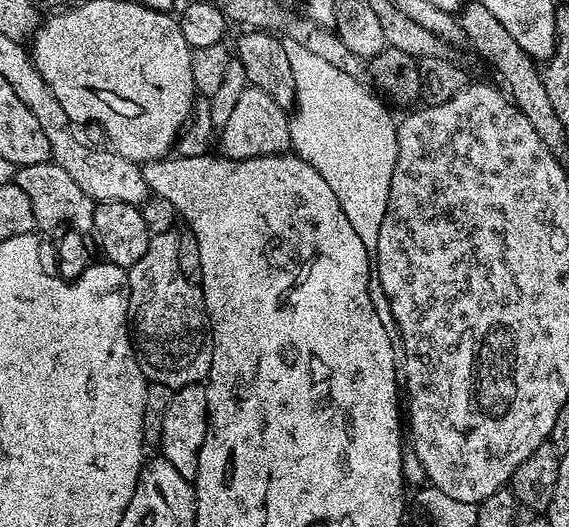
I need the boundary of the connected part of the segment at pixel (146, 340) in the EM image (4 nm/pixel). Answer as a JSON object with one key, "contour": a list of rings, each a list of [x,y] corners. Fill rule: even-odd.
{"contour":[[[175,230],[153,234],[148,240],[146,253],[138,257],[128,272],[128,309],[130,327],[134,332],[134,343],[139,354],[156,371],[164,374],[164,383],[168,389],[185,387],[201,382],[207,376],[212,363],[212,333],[208,321],[208,311],[204,308],[204,292],[195,282],[184,276],[180,268],[180,239]]]}

